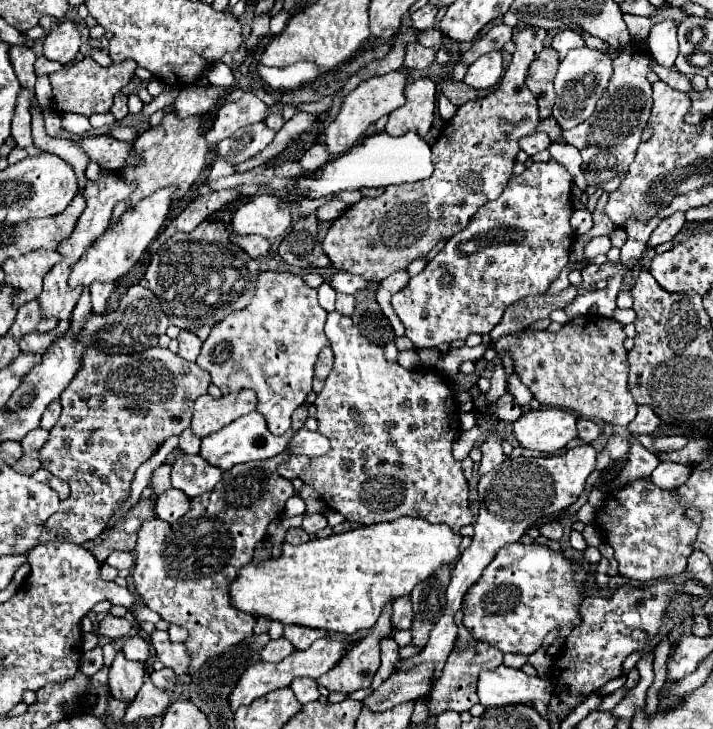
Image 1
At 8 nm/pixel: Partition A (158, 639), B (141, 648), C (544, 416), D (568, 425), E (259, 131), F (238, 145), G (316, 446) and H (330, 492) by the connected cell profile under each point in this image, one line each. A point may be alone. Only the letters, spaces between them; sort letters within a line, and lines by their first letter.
A
B
C D
E F
G
H

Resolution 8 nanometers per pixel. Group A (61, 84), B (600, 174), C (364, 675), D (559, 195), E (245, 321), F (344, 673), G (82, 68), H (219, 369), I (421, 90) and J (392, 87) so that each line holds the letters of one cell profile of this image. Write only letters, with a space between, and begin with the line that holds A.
A G
B
C F
D
E H
I
J

